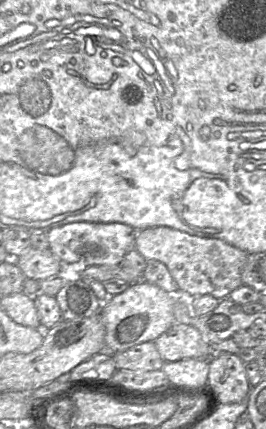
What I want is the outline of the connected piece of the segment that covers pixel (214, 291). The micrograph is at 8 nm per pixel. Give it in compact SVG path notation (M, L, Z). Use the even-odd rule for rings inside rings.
M168 226L138 230L135 249L146 259L163 263L178 288L192 296L205 294L222 300L242 285L241 273L247 253L221 239L191 235Z

